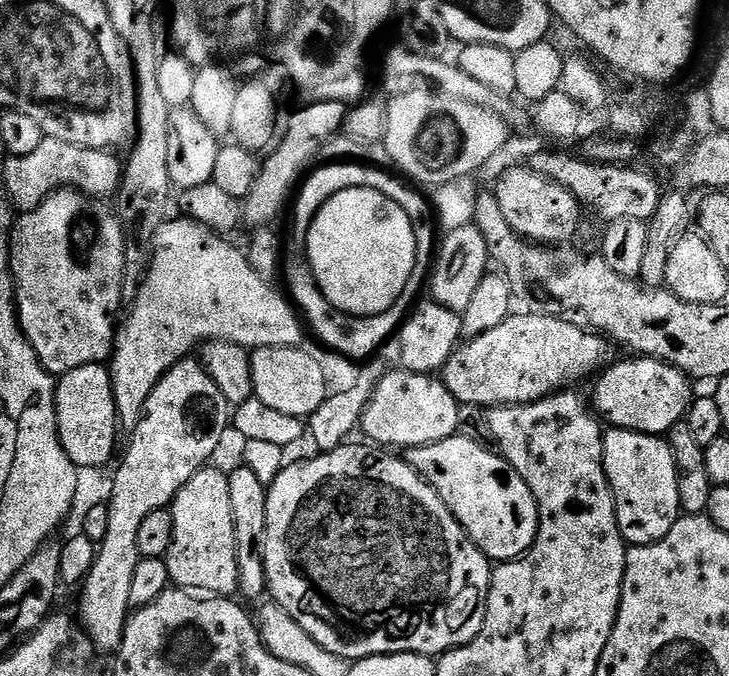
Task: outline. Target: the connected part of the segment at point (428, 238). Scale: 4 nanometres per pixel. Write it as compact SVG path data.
M435 227L426 228L424 240L422 242L416 242L416 260L418 261L418 266L414 266L414 274L410 274L410 282L406 282L406 290L389 312L383 312L383 314L375 318L367 320L347 314L340 315L333 311L326 297L318 294L316 279L312 277L312 270L306 263L306 256L303 251L292 252L289 256L287 253L286 259L283 261L282 272L284 268L285 274L288 275L289 289L287 288L287 291L290 293L295 307L301 313L308 312L308 320L312 323L313 330L322 339L328 340L327 347L331 351L340 353L341 356L347 358L355 358L357 361L364 360L379 346L380 339L383 336L390 335L392 331L393 335L403 325L406 317L409 315L410 309L413 307L414 301L417 299L415 296L419 294L420 287L423 284L425 287L426 281L429 279L430 269L434 264L434 245L437 243L437 240L437 229Z

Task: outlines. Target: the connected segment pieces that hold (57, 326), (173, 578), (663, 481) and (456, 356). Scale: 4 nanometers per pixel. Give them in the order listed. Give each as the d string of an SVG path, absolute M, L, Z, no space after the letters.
M61 190L53 192L40 203L32 212L25 212L15 221L10 233L10 263L12 266L12 282L14 285L14 299L18 313L18 323L24 337L28 339L28 345L36 352L40 365L53 377L59 378L66 375L70 370L78 370L87 364L104 364L112 355L116 333L118 331L118 320L112 315L120 308L120 296L124 291L124 255L126 254L126 229L124 221L114 209L108 205L109 201L97 198L81 190Z
M206 466L194 474L194 478L190 478L170 505L172 545L166 557L168 579L180 590L211 594L216 598L232 598L238 592L238 558L234 550L230 486L228 476L212 467Z
M608 430L604 432L604 469L608 485L612 487L612 496L616 499L616 517L620 532L629 545L645 548L667 540L670 530L674 530L677 520L681 519L680 491L676 469L676 459L672 445L667 439L658 436L647 436L641 432L621 432Z
M513 314L502 326L457 347L442 369L444 384L457 404L487 410L539 404L553 394L575 389L575 384L607 366L614 348L605 337L559 316L527 315Z

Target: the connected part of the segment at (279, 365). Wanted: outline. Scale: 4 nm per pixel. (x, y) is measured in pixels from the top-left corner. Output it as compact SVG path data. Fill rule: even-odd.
M297 346L294 348L257 348L251 353L252 358L252 390L255 399L261 400L270 410L278 410L278 414L286 414L297 418L310 418L322 406L322 402L328 399L330 393L327 388L326 380L322 376L322 367L318 366L311 351L303 352L303 347Z

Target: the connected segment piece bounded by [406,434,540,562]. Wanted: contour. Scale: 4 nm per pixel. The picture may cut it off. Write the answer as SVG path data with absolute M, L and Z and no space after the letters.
M457 434L450 440L435 444L431 448L413 449L406 456L407 463L422 479L440 495L450 514L464 527L472 541L480 547L481 552L492 562L513 562L531 553L536 545L536 535L540 529L540 511L530 486L508 466L507 460L496 452L487 452L480 446L474 446L464 435Z

